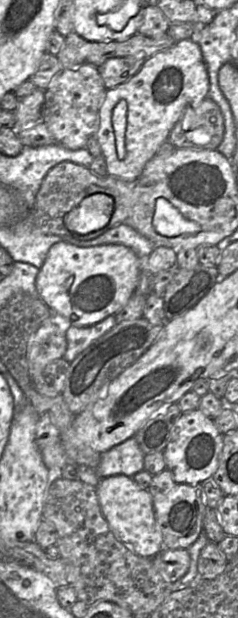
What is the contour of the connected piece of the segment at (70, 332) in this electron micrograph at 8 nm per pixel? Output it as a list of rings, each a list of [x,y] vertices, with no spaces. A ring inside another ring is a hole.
[[[111,315],[92,326],[75,327],[70,325],[65,329],[67,347],[63,358],[71,363],[79,354],[110,331],[116,324],[115,316]]]

